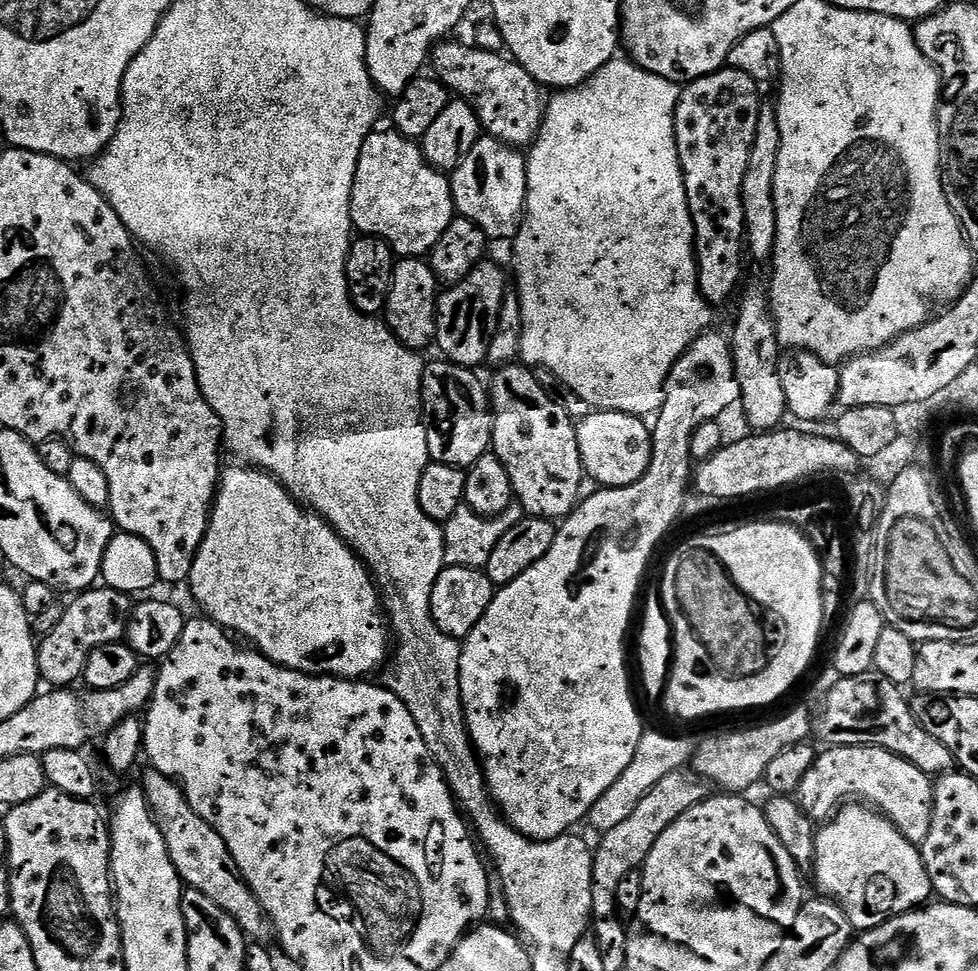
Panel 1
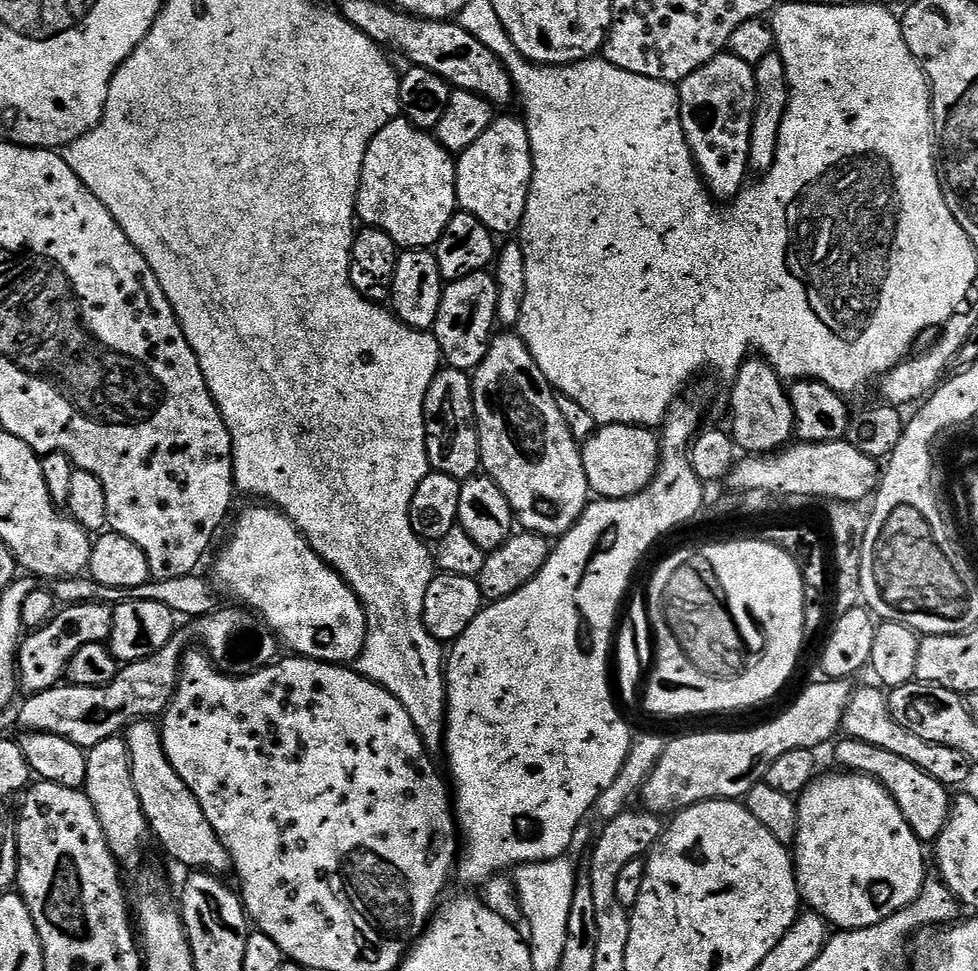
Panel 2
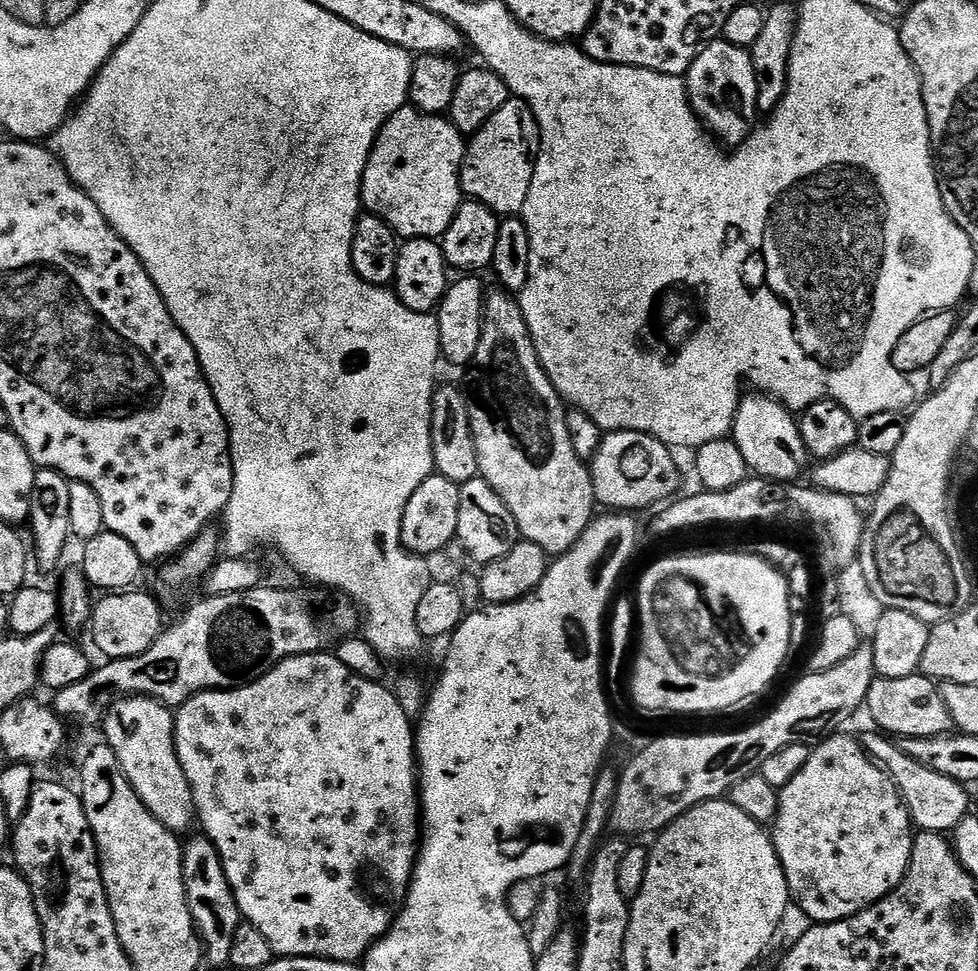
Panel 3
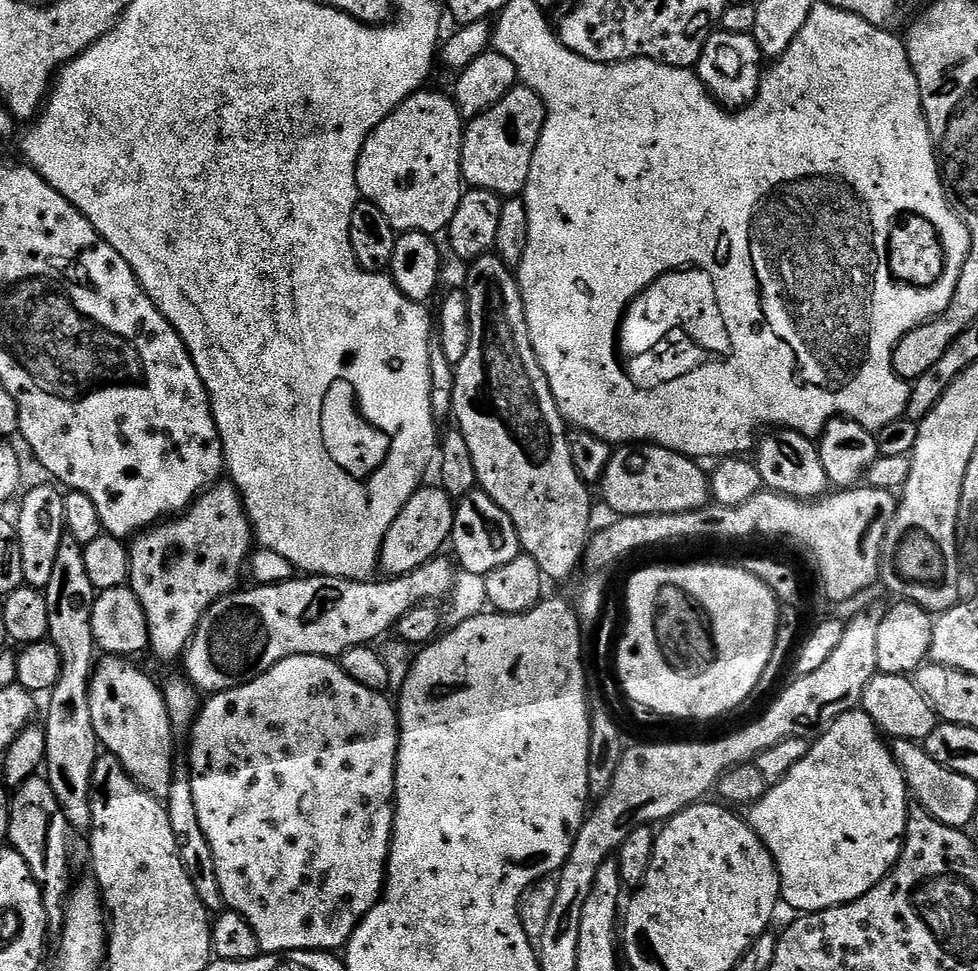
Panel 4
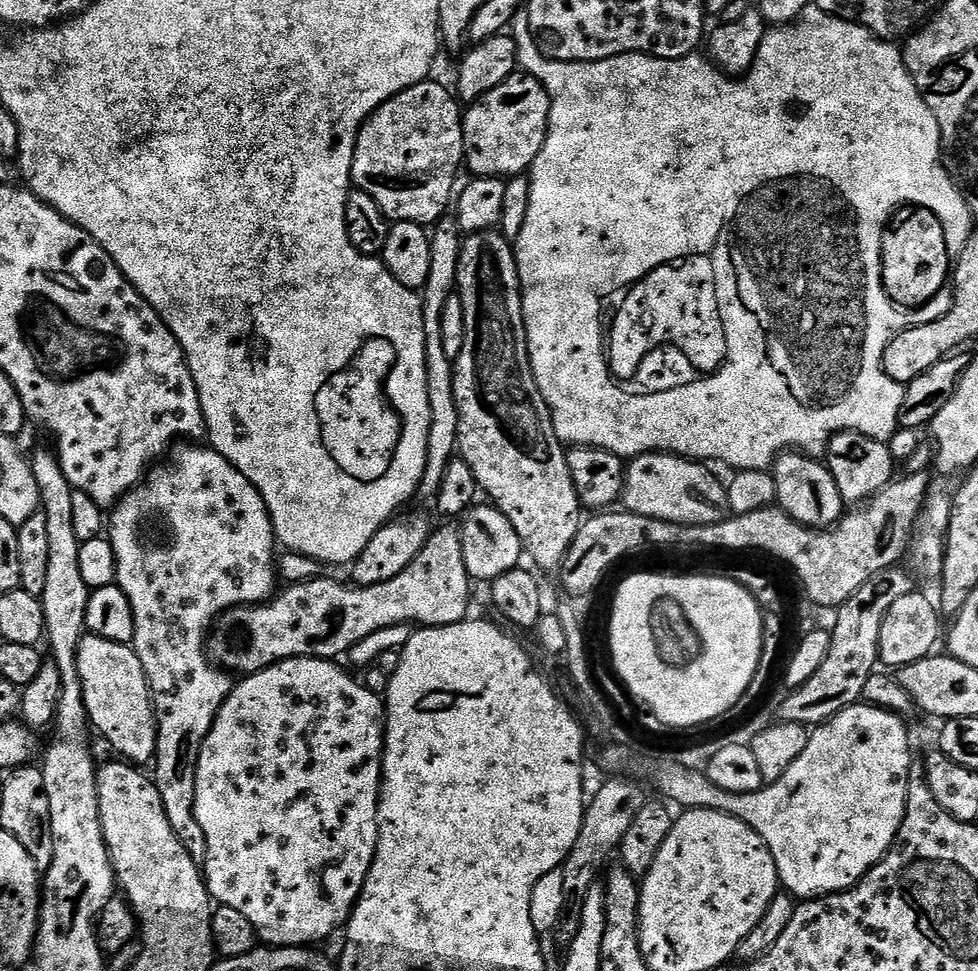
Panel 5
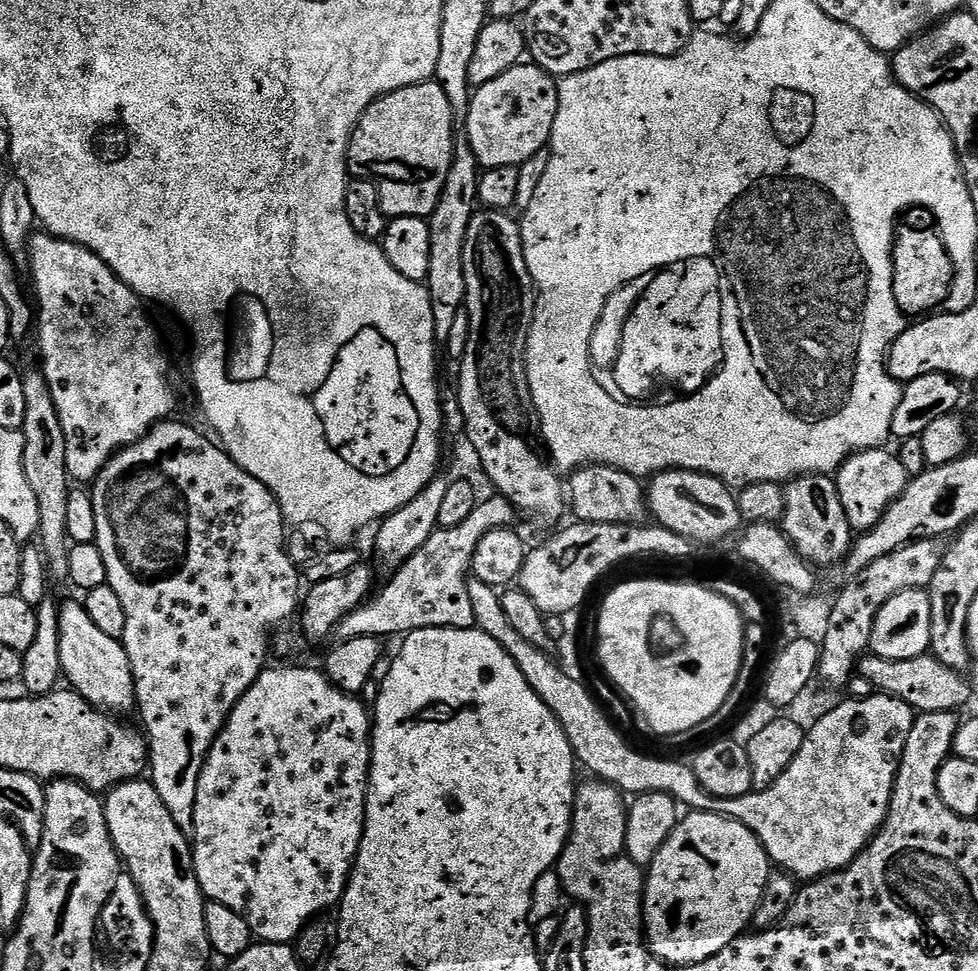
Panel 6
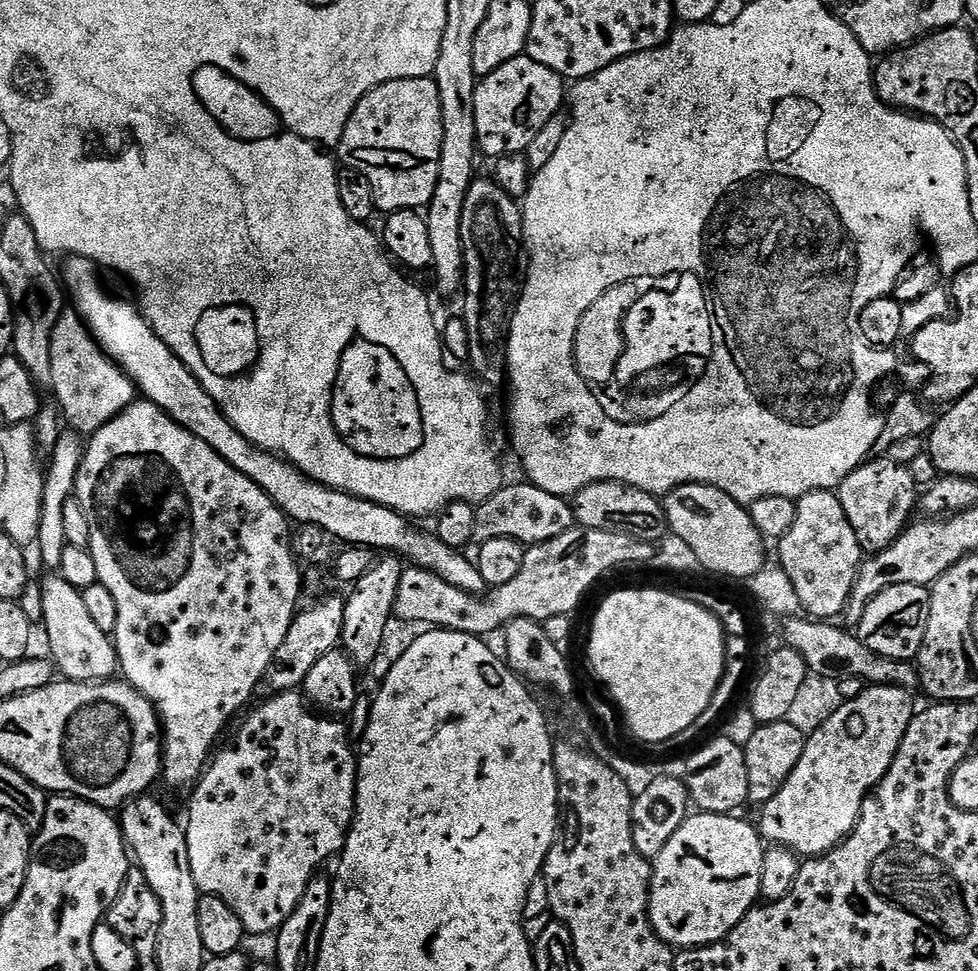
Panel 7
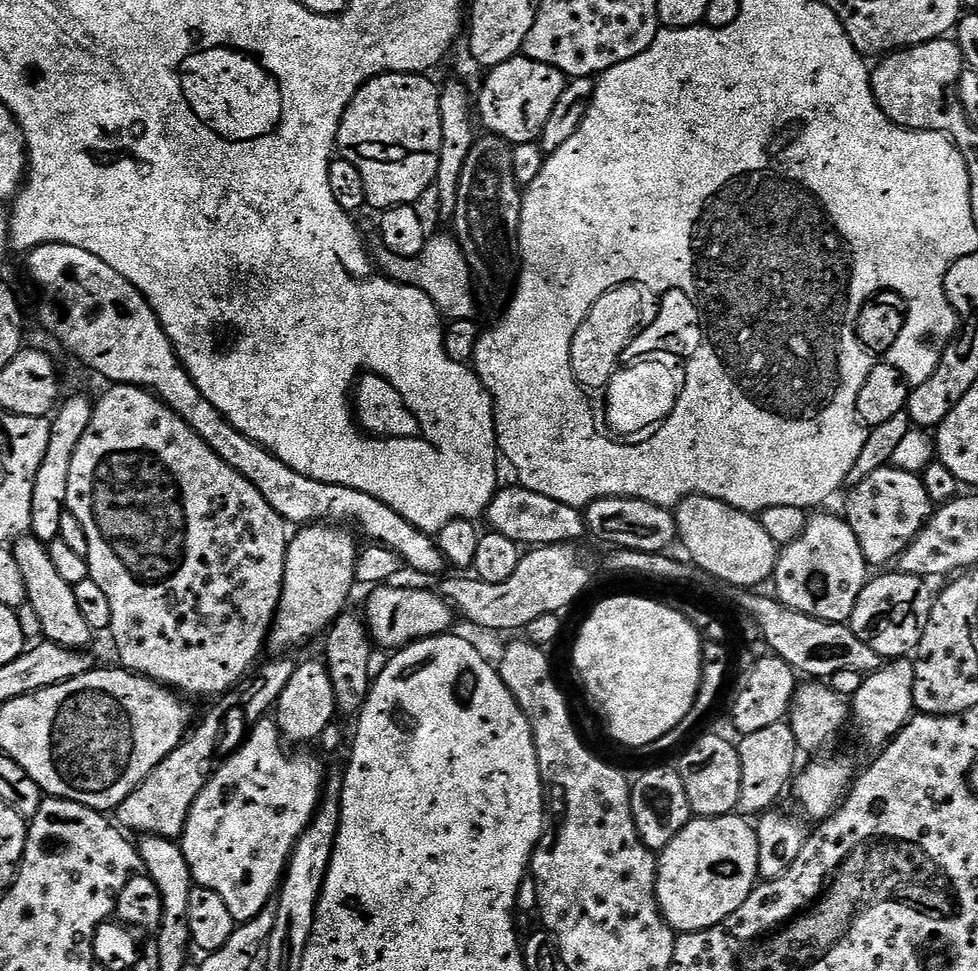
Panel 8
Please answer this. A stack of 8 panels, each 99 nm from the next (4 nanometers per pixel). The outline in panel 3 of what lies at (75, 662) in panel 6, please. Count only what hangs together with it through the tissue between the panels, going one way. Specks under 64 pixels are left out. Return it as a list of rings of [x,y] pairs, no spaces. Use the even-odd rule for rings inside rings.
[[[121,696],[120,699],[112,703],[107,714],[104,716],[102,725],[104,731],[103,739],[118,754],[118,762],[122,762],[122,770],[134,786],[138,798],[142,798],[142,806],[166,826],[166,830],[183,834],[191,824],[197,823],[196,803],[190,782],[182,770],[182,762],[178,762],[176,753],[176,722],[173,709],[167,708],[165,704],[160,704],[153,700],[151,696]]]

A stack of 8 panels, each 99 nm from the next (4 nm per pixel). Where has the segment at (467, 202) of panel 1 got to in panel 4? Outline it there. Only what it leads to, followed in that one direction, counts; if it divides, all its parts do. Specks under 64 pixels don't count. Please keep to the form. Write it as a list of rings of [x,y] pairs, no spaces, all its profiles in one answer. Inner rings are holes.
[[[523,86],[511,88],[490,110],[481,116],[467,121],[462,142],[462,162],[460,175],[465,185],[472,188],[485,188],[501,198],[516,198],[523,193],[526,178],[530,174],[530,162],[534,162],[534,150],[538,146],[538,138],[544,129],[544,103],[534,90]]]

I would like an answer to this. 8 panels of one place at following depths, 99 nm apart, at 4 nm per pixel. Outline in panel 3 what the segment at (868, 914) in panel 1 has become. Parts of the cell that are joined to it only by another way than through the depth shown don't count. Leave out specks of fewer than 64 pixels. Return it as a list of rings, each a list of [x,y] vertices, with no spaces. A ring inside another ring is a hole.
[[[837,734],[829,736],[826,740],[821,740],[812,748],[810,758],[802,770],[784,788],[779,789],[780,801],[776,818],[770,828],[772,845],[776,848],[778,858],[784,867],[784,873],[788,879],[788,894],[793,905],[796,904],[809,916],[809,921],[817,924],[829,924],[850,918],[862,910],[866,910],[871,904],[878,903],[882,898],[886,898],[893,888],[902,882],[902,878],[908,872],[908,864],[912,860],[912,842],[914,839],[914,825],[908,816],[908,808],[904,804],[904,799],[900,797],[900,792],[896,789],[896,784],[879,764],[875,763],[871,756],[864,751],[861,741],[852,736]]]

